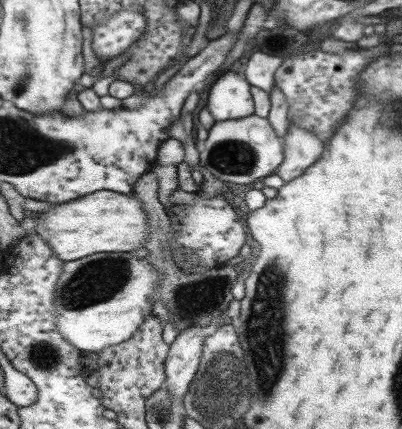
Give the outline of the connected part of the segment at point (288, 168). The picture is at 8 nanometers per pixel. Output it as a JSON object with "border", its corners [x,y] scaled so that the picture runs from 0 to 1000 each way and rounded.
{"border":[[[731,284],[721,289],[706,326],[706,371],[682,406],[714,427],[744,415],[784,385],[806,345],[801,326],[776,303],[741,298]]]}

